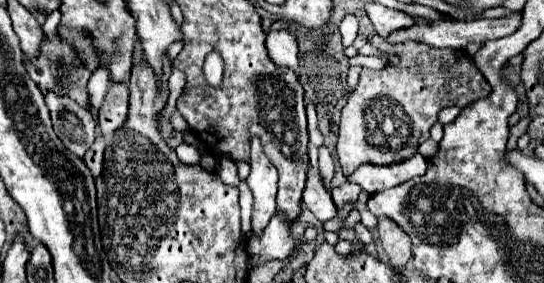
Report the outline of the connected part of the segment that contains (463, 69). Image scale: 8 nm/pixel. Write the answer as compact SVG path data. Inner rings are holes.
M379 35L369 39L385 53L401 57L397 67L383 71L363 69L355 91L341 111L341 127L337 141L337 155L343 175L349 177L359 165L393 165L417 153L419 139L429 139L429 129L437 123L437 115L445 107L457 105L465 109L489 93L489 83L475 67L475 61L459 49L435 49L423 43L409 41L407 45L383 45Z

